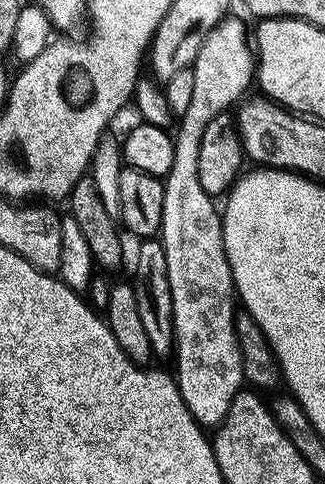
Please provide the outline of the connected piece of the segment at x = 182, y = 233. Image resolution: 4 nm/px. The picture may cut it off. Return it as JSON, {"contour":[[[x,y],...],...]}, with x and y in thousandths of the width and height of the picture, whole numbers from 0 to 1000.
{"contour":[[[695,37],[652,62],[646,76],[634,76],[634,93],[622,93],[622,110],[609,110],[609,126],[591,140],[591,151],[600,169],[597,205],[585,225],[551,248],[554,273],[538,273],[535,279],[535,349],[523,349],[514,370],[505,372],[511,415],[498,500],[511,514],[511,539],[523,548],[523,605],[535,610],[542,789],[554,793],[560,829],[572,829],[603,872],[631,886],[671,886],[695,870],[708,837],[720,837],[726,822],[754,806],[757,789],[745,725],[735,721],[726,686],[732,612],[689,504],[689,455],[680,430],[665,430],[668,413],[640,403],[634,390],[622,390],[622,374],[609,366],[609,322],[622,316],[622,283],[634,267],[646,267],[646,250],[677,238],[705,236],[717,227],[711,221],[723,223],[766,194],[760,188],[782,180],[782,165],[794,155],[794,122],[769,87],[769,64],[751,58],[745,41]]]}

